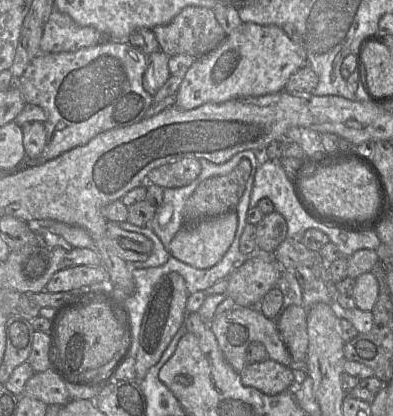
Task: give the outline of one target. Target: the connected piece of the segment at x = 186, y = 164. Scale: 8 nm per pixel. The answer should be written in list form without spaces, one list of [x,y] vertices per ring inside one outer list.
[[[184,158],[153,169],[147,175],[147,183],[163,188],[184,187],[197,179],[201,172],[199,159]]]

